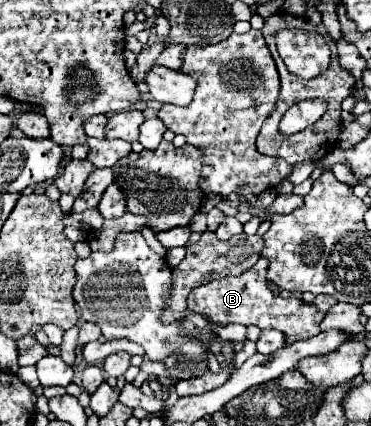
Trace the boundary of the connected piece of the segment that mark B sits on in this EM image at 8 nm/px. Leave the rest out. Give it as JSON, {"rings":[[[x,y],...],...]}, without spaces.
{"rings":[[[264,256],[246,272],[240,276],[226,276],[222,280],[214,280],[208,284],[202,284],[194,288],[188,296],[188,308],[192,312],[208,316],[216,324],[254,324],[258,328],[276,328],[284,332],[286,344],[298,342],[298,340],[308,340],[316,334],[320,334],[320,322],[324,320],[324,312],[320,312],[314,304],[306,304],[304,300],[296,298],[278,298],[272,294],[268,288],[266,277],[268,262]]]}

